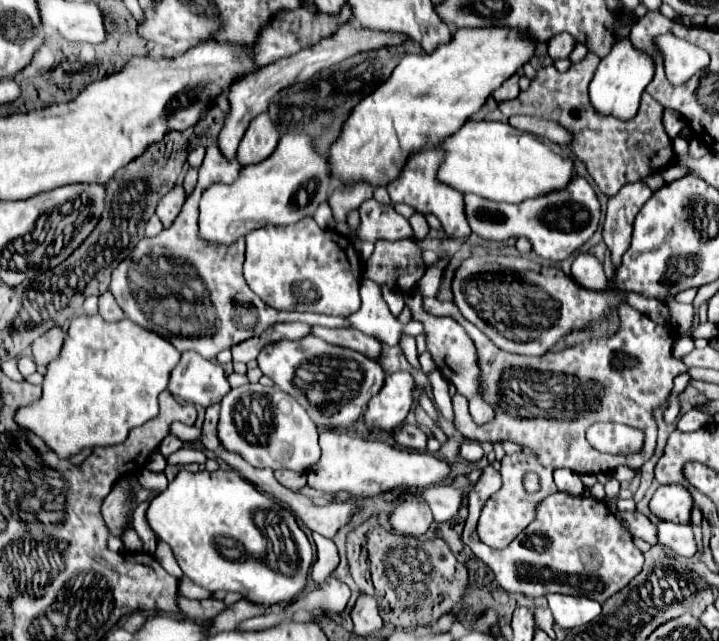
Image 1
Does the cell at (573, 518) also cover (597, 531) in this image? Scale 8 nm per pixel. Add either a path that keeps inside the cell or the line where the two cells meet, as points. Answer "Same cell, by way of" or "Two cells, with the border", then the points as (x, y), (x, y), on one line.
Same cell, by way of (588, 522)

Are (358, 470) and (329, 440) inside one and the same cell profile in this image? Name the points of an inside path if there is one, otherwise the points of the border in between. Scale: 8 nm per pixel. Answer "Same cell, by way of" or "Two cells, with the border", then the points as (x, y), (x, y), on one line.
Same cell, by way of (342, 459)

